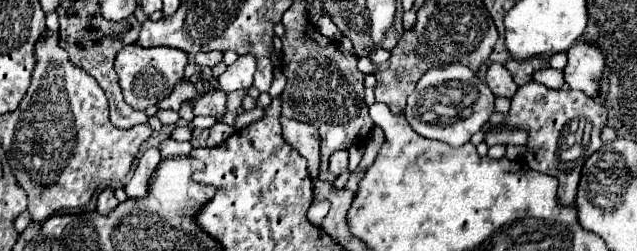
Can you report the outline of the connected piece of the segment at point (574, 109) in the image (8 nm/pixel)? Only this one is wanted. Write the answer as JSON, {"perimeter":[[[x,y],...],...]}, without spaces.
{"perimeter":[[[527,83],[523,87],[519,87],[519,91],[515,93],[515,99],[511,99],[511,109],[505,117],[505,121],[501,123],[503,127],[509,129],[521,129],[529,133],[527,139],[527,155],[525,161],[533,171],[541,171],[547,175],[553,175],[559,179],[559,201],[563,205],[573,205],[575,203],[575,193],[577,193],[577,185],[579,185],[579,177],[581,177],[581,169],[585,163],[585,155],[577,161],[561,161],[559,159],[559,137],[561,137],[561,129],[565,123],[573,121],[573,119],[585,119],[593,125],[591,129],[591,143],[587,147],[587,157],[591,153],[595,153],[603,143],[599,139],[599,133],[603,131],[603,127],[607,125],[607,109],[597,103],[595,99],[583,95],[581,91],[565,91],[565,89],[547,89],[541,83]]]}

